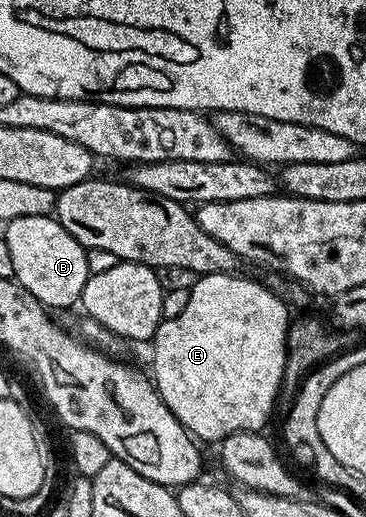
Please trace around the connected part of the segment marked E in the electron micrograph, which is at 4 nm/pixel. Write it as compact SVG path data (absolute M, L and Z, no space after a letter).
M236 272L199 275L188 291L186 308L178 316L164 318L150 343L150 378L160 399L193 439L201 443L219 444L238 432L263 431L268 417L274 414L276 396L284 378L290 307L275 289L267 290L262 283L238 275Z

